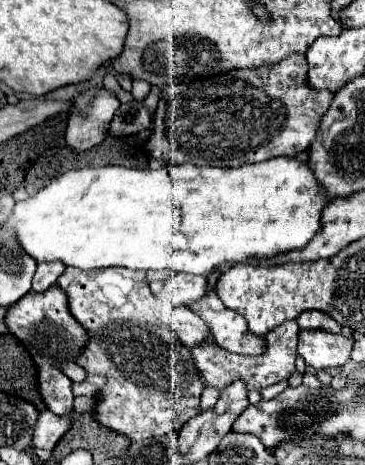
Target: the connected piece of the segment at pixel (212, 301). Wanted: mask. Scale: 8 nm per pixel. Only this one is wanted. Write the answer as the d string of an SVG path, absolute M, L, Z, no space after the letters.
M231 265L215 267L207 275L207 281L209 281L207 283L207 293L199 301L189 303L187 307L197 317L201 317L207 323L211 339L217 345L221 345L223 349L227 349L231 353L239 353L239 355L257 355L257 353L263 353L263 337L253 335L247 329L247 321L239 313L227 309L223 305L223 301L215 293L215 283L221 277L221 273L223 273L225 267L229 269Z

